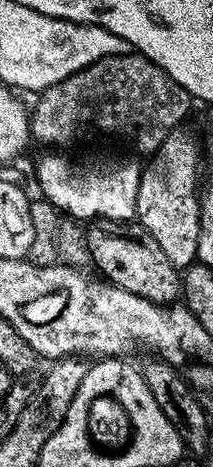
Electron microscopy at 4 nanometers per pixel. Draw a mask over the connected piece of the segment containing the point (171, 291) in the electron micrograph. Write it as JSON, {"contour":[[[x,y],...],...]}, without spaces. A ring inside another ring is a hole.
{"contour":[[[95,220],[90,223],[87,230],[87,250],[91,253],[91,258],[95,261],[95,266],[100,270],[102,277],[110,282],[112,286],[121,288],[125,292],[133,292],[150,302],[160,304],[171,304],[180,297],[181,294],[181,274],[173,264],[169,264],[169,259],[165,257],[165,252],[157,245],[157,240],[145,232],[145,228],[129,222],[108,222],[106,220]]]}

